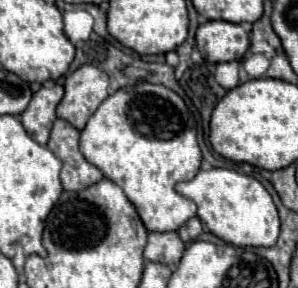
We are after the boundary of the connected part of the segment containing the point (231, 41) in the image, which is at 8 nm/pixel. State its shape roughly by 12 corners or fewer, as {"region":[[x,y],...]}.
{"region":[[207,21],[197,49],[211,63],[241,61],[251,41],[239,23]]}

